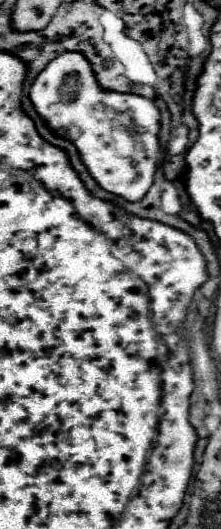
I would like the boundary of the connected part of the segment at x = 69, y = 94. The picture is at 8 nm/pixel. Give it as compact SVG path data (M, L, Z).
M62 53L54 61L50 61L48 67L34 79L30 87L30 101L52 133L70 139L76 145L82 163L104 191L124 197L126 201L140 201L146 195L146 191L154 183L158 161L156 133L160 129L160 111L152 99L132 93L114 93L104 89L100 91L100 85L86 57L82 53Z

